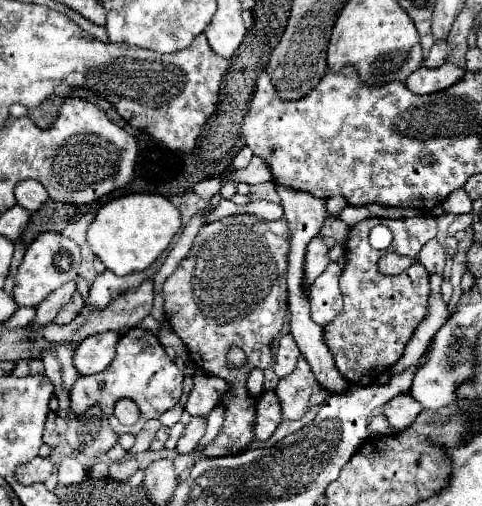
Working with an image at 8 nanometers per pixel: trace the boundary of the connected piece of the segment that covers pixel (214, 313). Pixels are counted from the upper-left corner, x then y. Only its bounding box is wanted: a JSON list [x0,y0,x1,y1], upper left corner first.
[163,214,289,456]

